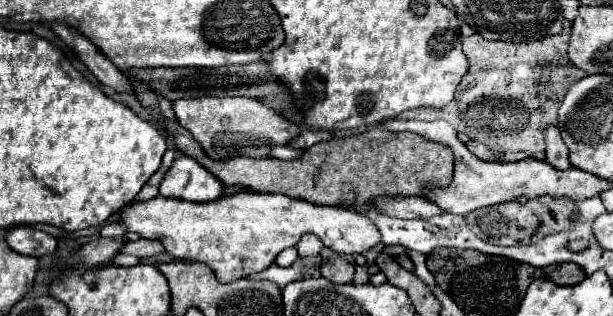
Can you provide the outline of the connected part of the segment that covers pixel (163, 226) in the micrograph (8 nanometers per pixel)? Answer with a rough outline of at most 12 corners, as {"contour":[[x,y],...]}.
{"contour":[[255,191],[157,195],[127,231],[221,283],[315,233],[335,253],[381,243],[363,213]]}

